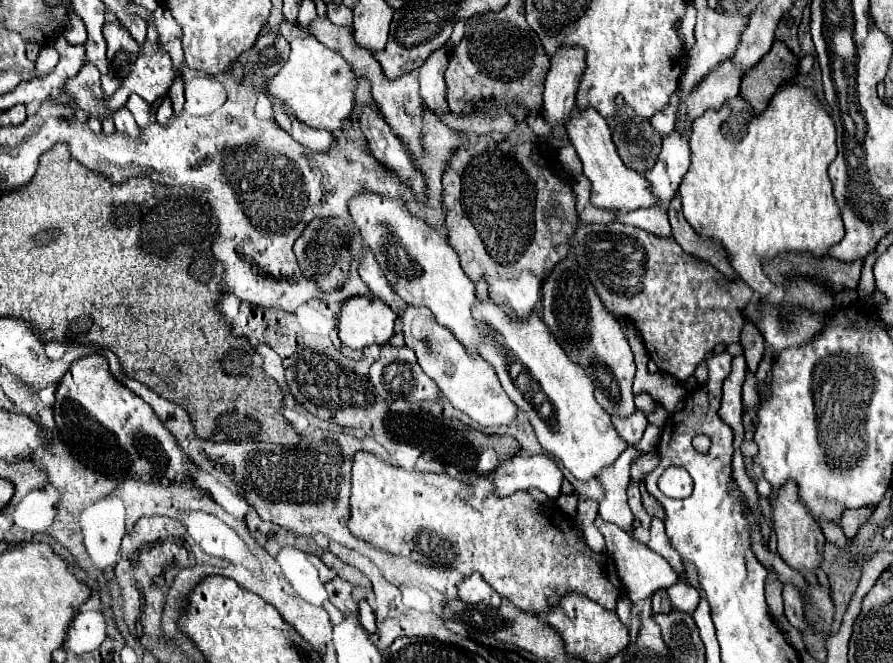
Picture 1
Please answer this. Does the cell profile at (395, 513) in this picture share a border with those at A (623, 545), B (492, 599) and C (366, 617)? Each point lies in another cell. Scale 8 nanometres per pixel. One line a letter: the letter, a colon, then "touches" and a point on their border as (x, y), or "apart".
A: touches (617, 571)
B: touches (486, 582)
C: apart

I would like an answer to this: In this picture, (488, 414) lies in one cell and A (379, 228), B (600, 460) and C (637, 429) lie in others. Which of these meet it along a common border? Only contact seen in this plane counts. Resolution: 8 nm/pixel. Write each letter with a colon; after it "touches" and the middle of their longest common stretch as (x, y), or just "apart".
A: touches (445, 327)
B: touches (499, 380)
C: apart

